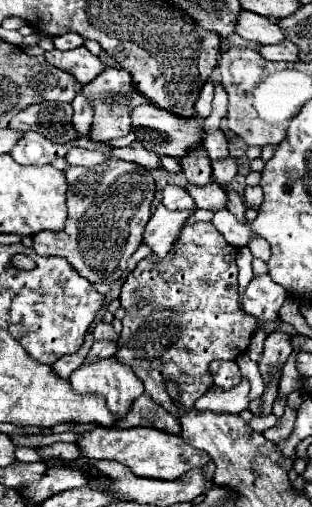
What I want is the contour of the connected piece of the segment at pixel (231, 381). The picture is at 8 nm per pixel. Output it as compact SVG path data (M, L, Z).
M213 361L209 369L215 379L215 385L221 389L233 389L241 381L241 371L235 361Z

